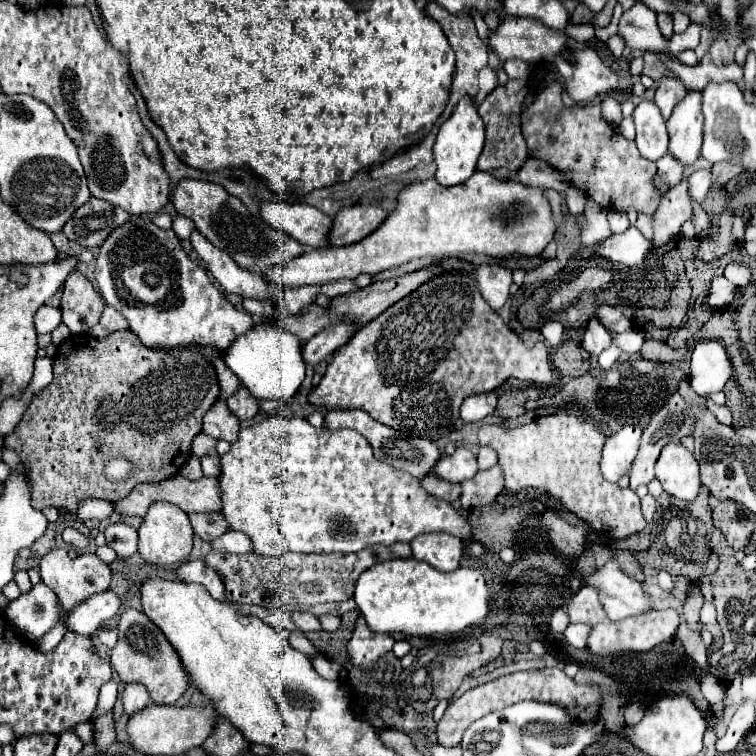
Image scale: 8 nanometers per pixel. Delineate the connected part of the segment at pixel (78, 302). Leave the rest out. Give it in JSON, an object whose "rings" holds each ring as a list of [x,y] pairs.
{"rings":[[[80,272],[68,274],[62,292],[62,322],[72,334],[86,334],[100,320],[104,306],[100,294]]]}

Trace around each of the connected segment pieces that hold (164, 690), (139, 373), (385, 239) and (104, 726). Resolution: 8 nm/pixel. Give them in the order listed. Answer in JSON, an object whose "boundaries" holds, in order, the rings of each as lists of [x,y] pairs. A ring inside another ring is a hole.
{"boundaries":[[[[127,608],[121,614],[118,644],[112,650],[112,668],[124,684],[144,684],[152,704],[176,704],[188,690],[188,672],[168,638],[152,620],[148,620],[148,616],[133,608]]],[[[130,330],[114,332],[102,340],[88,334],[66,338],[52,358],[54,380],[34,394],[14,432],[4,436],[4,444],[22,458],[24,466],[28,466],[32,506],[36,510],[54,506],[74,514],[78,504],[88,498],[118,502],[140,482],[156,484],[178,474],[184,462],[192,456],[190,446],[194,436],[202,432],[204,414],[220,394],[216,372],[206,356],[222,356],[222,352],[212,346],[206,346],[204,354],[196,350],[158,352],[146,348]],[[112,458],[126,458],[134,464],[130,480],[120,484],[104,480],[104,464]]],[[[474,172],[466,182],[442,188],[434,178],[406,186],[396,210],[382,226],[364,240],[350,246],[310,248],[294,258],[288,266],[274,268],[264,274],[266,280],[286,290],[304,284],[322,284],[328,280],[356,278],[360,274],[376,276],[394,266],[402,266],[422,256],[446,254],[486,254],[506,258],[512,254],[536,256],[556,236],[556,222],[544,188],[526,186],[516,180],[500,180],[488,172]]],[[[106,712],[102,716],[96,718],[94,722],[94,742],[98,746],[98,750],[104,750],[112,744],[112,740],[116,740],[116,732],[114,732],[114,712]]]]}

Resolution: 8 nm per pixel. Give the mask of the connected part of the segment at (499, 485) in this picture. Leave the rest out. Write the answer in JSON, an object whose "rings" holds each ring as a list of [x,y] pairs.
{"rings":[[[492,466],[488,470],[480,470],[474,478],[466,480],[464,484],[462,504],[464,510],[470,510],[484,504],[492,504],[496,496],[504,490],[504,476],[500,466]]]}

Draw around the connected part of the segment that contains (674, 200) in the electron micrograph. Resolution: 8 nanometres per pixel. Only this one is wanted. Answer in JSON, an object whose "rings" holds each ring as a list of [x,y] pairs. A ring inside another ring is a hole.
{"rings":[[[680,182],[674,190],[670,190],[668,198],[662,198],[656,220],[654,220],[654,246],[666,244],[670,238],[674,238],[680,232],[680,226],[690,220],[692,216],[692,204],[688,198],[688,186],[686,182]]]}

